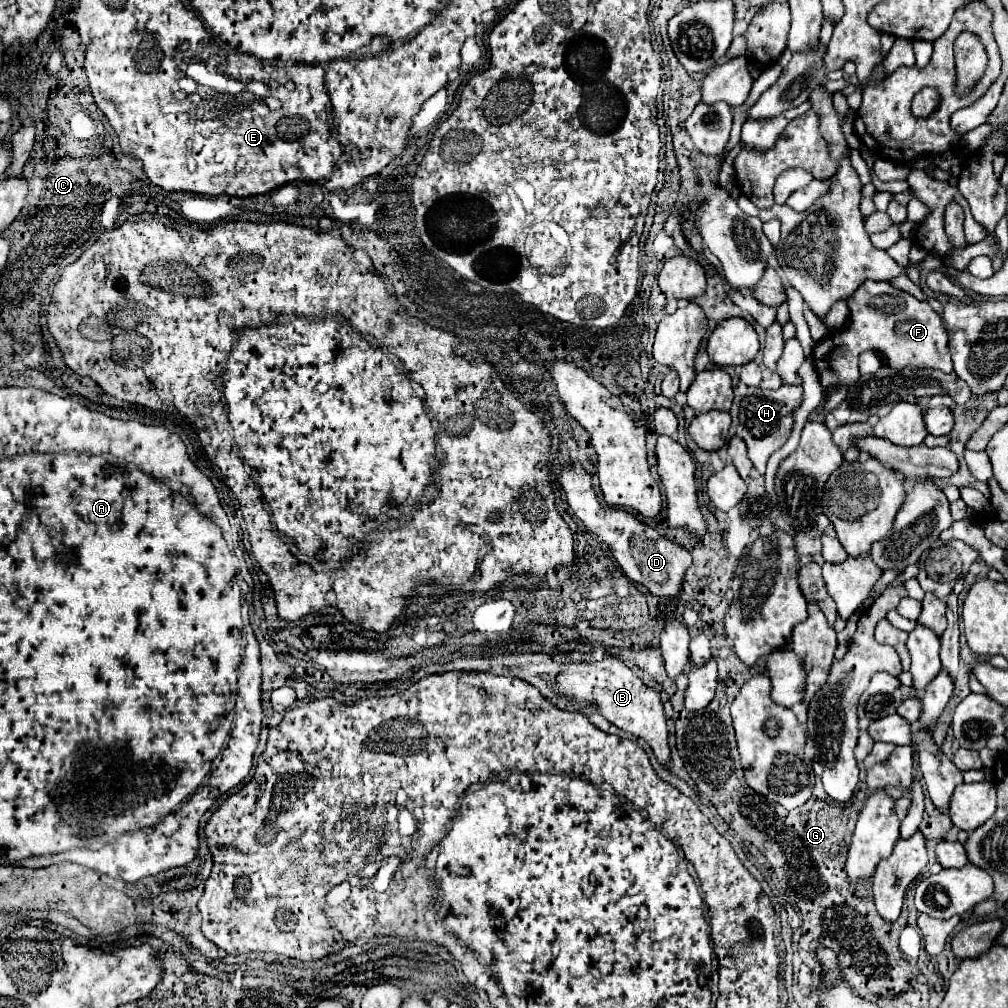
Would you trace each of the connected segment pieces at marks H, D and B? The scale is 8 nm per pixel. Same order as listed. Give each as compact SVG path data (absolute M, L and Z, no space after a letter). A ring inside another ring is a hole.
M783 386L777 390L759 390L755 388L749 396L743 398L741 402L741 410L739 410L739 422L741 422L741 436L747 444L747 452L749 452L749 460L753 462L753 466L765 474L765 466L769 456L779 450L793 428L793 408L801 404L801 386Z
M575 464L563 468L563 472L559 474L559 484L565 490L567 502L575 516L587 526L591 534L599 536L609 546L619 568L625 572L629 580L643 584L653 596L659 598L675 598L681 592L685 570L691 566L691 554L685 548L661 536L655 528L639 522L633 514L625 510L603 508L603 504L597 500L593 492L591 476L579 468L575 470Z
M607 656L601 662L581 662L581 664L563 664L559 680L559 692L563 698L595 702L599 712L617 728L643 738L655 752L661 764L669 764L669 744L667 744L667 724L663 714L663 704L659 694L645 686L621 660Z

